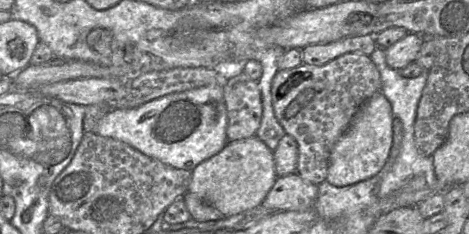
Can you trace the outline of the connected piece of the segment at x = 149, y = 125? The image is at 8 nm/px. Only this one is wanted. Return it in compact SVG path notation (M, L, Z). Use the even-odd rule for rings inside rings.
M212 84L171 93L136 108L111 108L101 118L95 132L122 141L169 166L192 171L228 143L223 88L223 84Z

